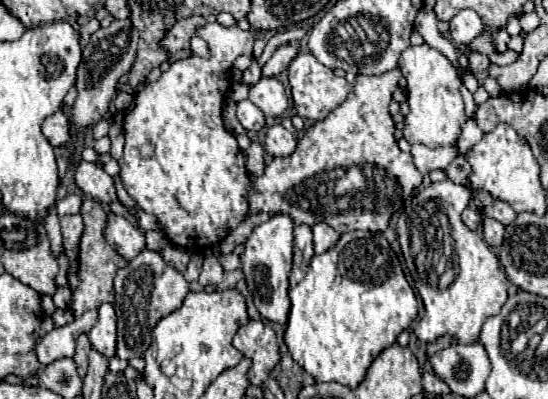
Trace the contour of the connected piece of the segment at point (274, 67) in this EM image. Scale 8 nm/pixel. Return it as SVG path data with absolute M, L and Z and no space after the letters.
M295 45L281 46L275 50L275 54L269 58L269 62L263 66L263 78L275 78L279 76L283 70L289 68L289 64L293 62L298 54L298 47Z

